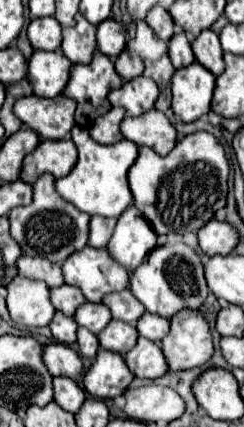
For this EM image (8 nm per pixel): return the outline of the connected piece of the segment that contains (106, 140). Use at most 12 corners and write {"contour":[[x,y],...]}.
{"contour":[[111,108],[97,118],[91,138],[99,144],[123,140],[119,124],[125,108]]}

